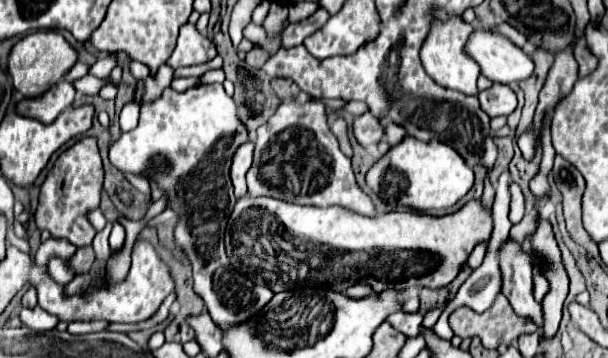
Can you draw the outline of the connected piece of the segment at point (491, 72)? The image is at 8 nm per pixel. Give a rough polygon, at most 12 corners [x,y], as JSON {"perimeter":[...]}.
{"perimeter":[[474,27],[466,53],[494,83],[522,81],[532,59],[504,35]]}

